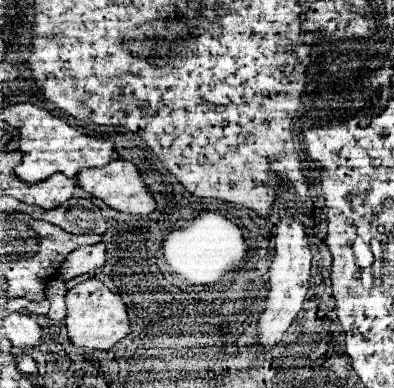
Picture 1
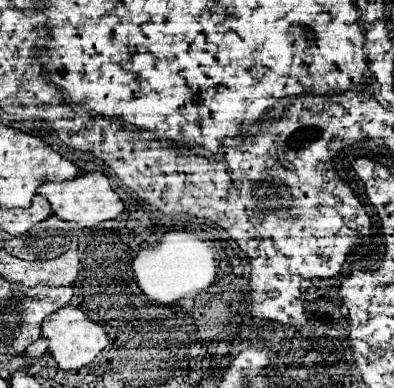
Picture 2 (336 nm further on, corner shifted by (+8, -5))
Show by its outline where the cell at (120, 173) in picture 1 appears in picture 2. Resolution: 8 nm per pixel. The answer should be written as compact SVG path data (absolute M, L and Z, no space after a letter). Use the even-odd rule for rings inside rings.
M102 172L80 174L80 176L76 176L72 180L64 180L64 182L46 182L36 192L50 202L54 216L58 216L60 220L76 222L80 228L92 228L98 222L112 220L124 210L124 202L110 188L110 182Z

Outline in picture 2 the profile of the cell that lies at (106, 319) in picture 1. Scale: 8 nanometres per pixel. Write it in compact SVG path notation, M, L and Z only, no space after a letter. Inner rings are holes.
M64 306L44 318L42 322L42 336L48 340L48 352L56 360L58 368L62 370L80 370L82 366L90 364L100 350L108 346L108 336L104 328L86 318L86 314L74 306Z

